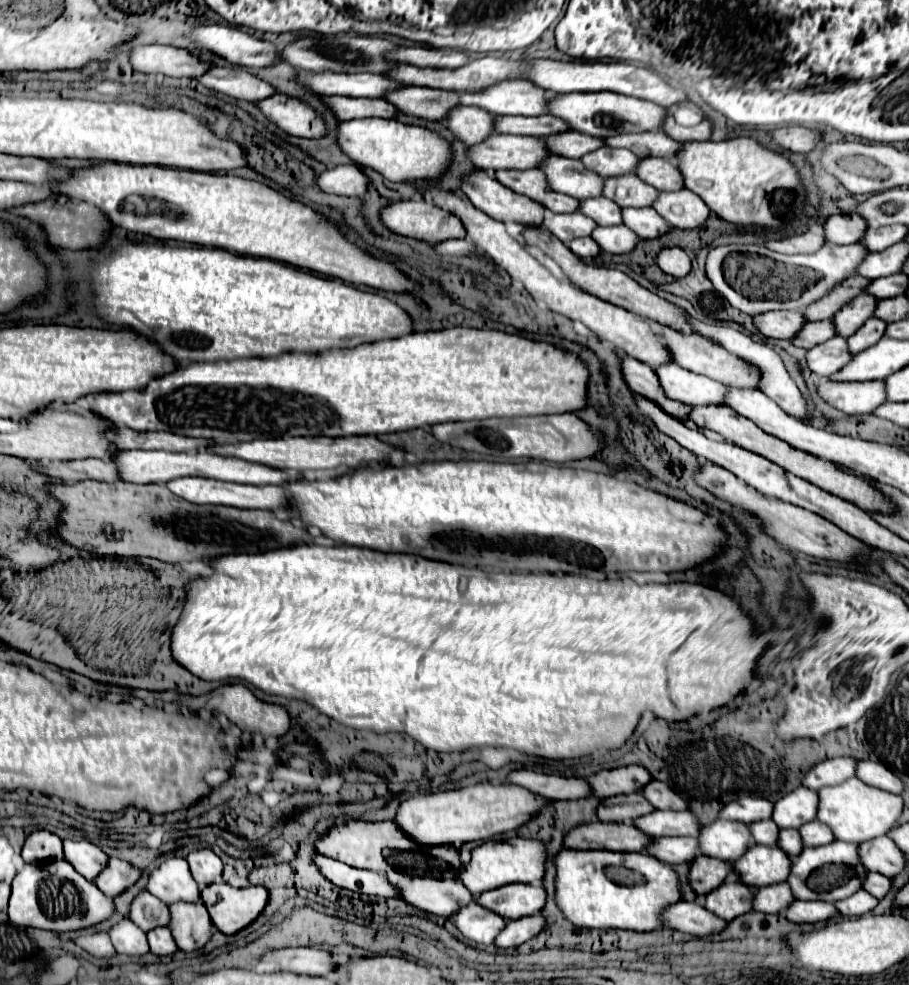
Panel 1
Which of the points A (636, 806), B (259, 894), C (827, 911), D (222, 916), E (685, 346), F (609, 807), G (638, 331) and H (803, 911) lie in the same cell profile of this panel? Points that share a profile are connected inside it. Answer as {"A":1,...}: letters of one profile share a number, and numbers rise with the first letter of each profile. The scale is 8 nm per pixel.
{"A":1,"B":2,"C":3,"D":2,"E":4,"F":1,"G":5,"H":3}

